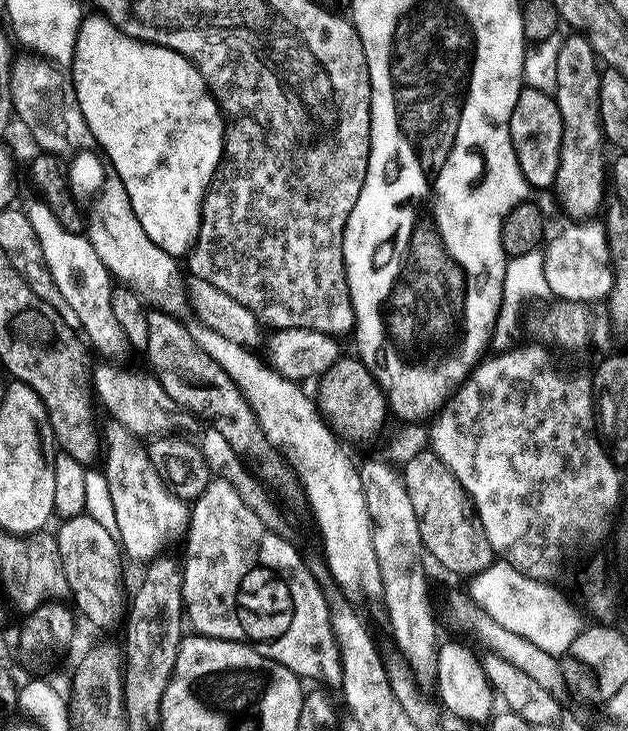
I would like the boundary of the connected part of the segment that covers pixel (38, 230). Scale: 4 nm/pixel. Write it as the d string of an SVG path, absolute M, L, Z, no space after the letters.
M35 200L24 206L25 214L34 230L35 238L42 250L43 260L51 277L57 283L62 298L66 299L77 314L81 331L100 350L112 349L122 338L121 327L115 321L114 312L110 307L112 297L112 275L105 264L98 258L97 251L85 235L66 230L48 204Z

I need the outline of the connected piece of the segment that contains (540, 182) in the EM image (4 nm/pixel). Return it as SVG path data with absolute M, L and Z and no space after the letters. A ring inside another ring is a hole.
M527 86L521 87L518 102L514 102L514 110L510 114L508 129L520 173L529 189L551 189L556 182L562 150L562 114L556 105L555 95Z

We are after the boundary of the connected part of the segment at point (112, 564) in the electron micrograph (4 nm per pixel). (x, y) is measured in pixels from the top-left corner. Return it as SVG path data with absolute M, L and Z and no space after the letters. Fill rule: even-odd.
M91 514L69 516L61 524L64 525L55 529L54 535L60 555L62 580L66 588L68 584L76 599L75 611L92 624L108 624L118 608L122 549L117 537L107 523L104 525L102 521L95 520Z

